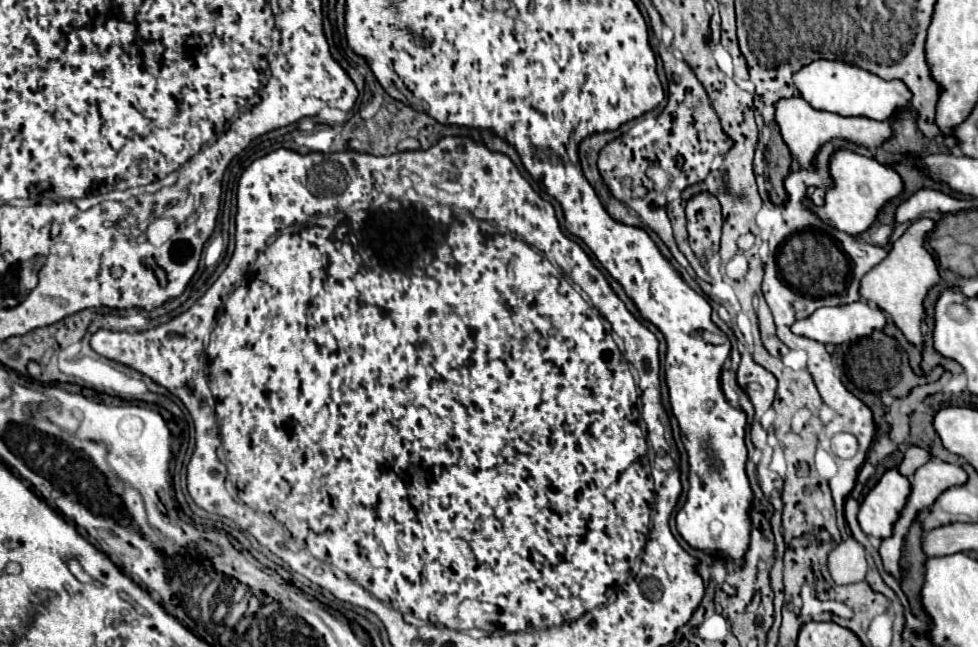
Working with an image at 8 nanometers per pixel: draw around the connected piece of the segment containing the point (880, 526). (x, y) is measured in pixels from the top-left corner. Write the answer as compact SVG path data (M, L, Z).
M889 469L881 481L869 491L859 509L861 529L869 537L887 539L893 535L893 525L903 511L907 497L911 493L911 483L897 469Z

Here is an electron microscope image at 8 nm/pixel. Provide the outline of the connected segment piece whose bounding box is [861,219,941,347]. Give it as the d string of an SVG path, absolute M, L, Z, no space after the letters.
M917 219L891 247L889 255L875 265L863 279L861 279L861 297L873 305L877 305L881 311L889 313L893 323L901 329L901 333L907 337L909 343L921 347L923 335L921 335L921 321L925 317L923 299L927 291L939 283L939 267L935 257L925 249L925 237L935 227L935 221L931 219Z

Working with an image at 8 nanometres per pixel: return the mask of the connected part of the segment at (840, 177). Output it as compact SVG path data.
M835 151L831 155L831 177L835 187L827 191L827 199L823 207L811 207L825 223L835 225L837 229L857 237L877 219L877 213L883 205L895 199L903 191L903 179L891 167L881 165L873 157L863 157L853 151Z

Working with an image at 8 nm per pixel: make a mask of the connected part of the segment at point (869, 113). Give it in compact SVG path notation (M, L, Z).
M813 61L805 69L793 75L793 83L799 95L819 111L837 113L843 117L869 117L875 121L889 121L893 115L907 107L913 93L899 79L885 81L881 77L873 77L873 73L865 73L855 65L845 65L841 61Z

